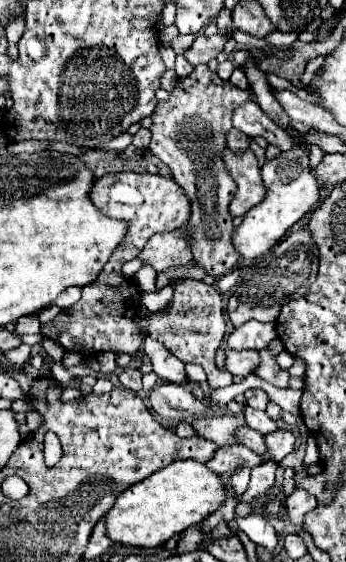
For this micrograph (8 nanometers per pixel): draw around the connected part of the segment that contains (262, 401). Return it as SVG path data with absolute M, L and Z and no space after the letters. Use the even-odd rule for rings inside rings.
M247 389L245 399L247 399L247 405L253 407L253 409L265 409L267 401L269 401L267 393L261 391L261 389Z

